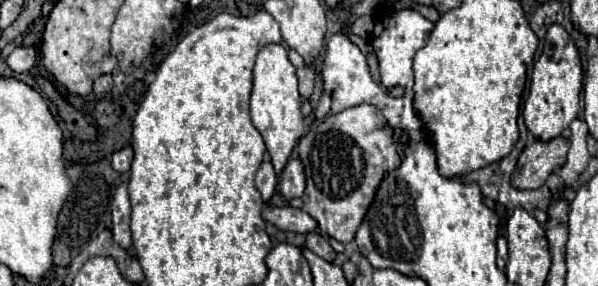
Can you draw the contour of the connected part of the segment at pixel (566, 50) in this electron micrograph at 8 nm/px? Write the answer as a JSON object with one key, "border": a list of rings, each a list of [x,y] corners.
{"border":[[[552,24],[544,36],[544,50],[538,62],[534,64],[530,94],[524,102],[522,116],[528,132],[532,132],[534,138],[542,142],[560,136],[560,132],[568,128],[568,124],[580,112],[580,90],[582,90],[582,64],[578,50],[570,34],[560,24]]]}

